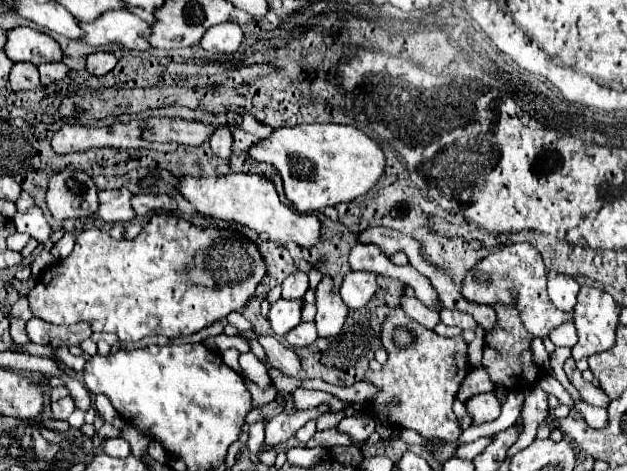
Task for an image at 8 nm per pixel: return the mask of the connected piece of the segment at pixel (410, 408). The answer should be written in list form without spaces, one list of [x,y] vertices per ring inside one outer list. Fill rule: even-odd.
[[[395,309],[383,325],[381,343],[389,351],[387,365],[383,365],[379,373],[365,373],[365,379],[381,389],[381,393],[373,399],[373,409],[381,411],[385,403],[399,401],[389,409],[391,425],[415,429],[425,439],[439,437],[445,441],[457,441],[461,427],[457,423],[457,417],[453,417],[451,405],[461,381],[471,372],[467,342],[461,337],[441,337],[435,331],[409,321],[403,309]],[[397,329],[407,329],[411,335],[415,333],[415,341],[407,347],[397,347],[393,341],[393,333]]]

